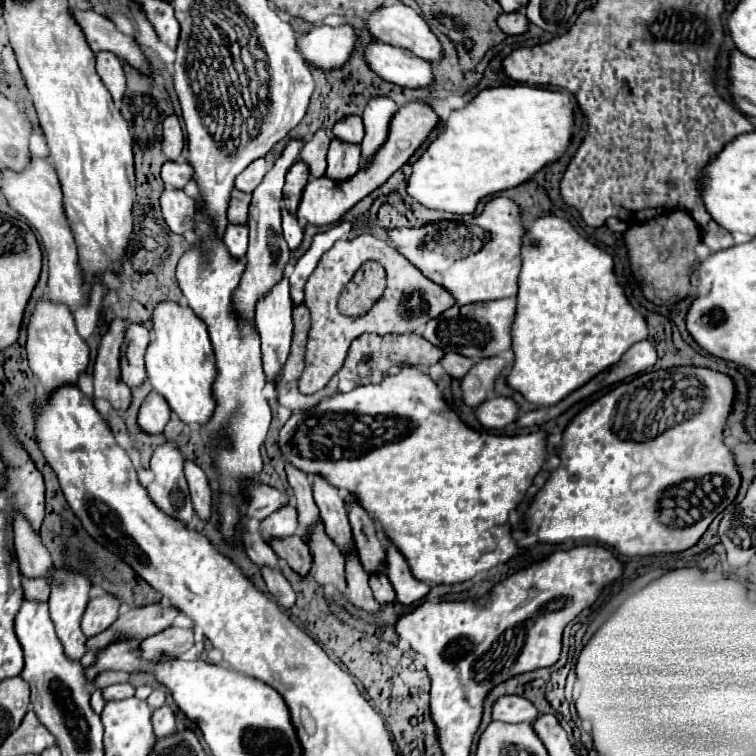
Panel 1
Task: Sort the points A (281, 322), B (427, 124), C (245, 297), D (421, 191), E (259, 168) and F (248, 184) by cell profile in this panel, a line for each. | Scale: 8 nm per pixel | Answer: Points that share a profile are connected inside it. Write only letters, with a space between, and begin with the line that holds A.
A
B
C
D
E F

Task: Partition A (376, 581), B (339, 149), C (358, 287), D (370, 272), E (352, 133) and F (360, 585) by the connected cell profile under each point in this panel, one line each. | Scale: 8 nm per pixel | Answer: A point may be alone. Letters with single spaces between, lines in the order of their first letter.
A
B
C D
E
F

